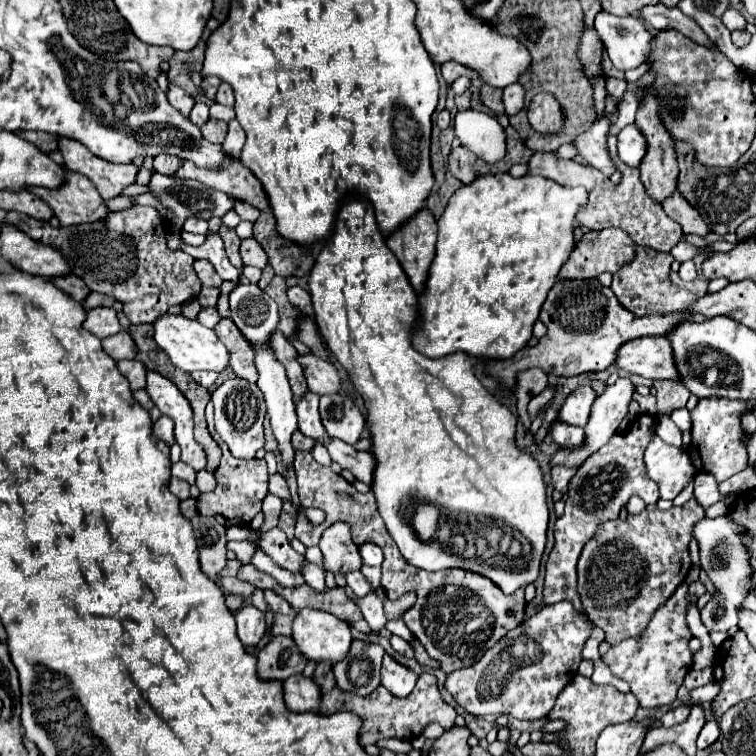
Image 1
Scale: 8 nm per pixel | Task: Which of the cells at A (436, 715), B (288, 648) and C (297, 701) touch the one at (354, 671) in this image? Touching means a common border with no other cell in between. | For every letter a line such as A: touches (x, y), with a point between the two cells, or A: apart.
A: touches (346, 690)
B: apart
C: apart

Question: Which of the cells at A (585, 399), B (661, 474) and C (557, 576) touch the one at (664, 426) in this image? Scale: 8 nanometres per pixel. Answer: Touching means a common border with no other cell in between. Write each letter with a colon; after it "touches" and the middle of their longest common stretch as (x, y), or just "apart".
A: apart
B: touches (670, 444)
C: touches (655, 425)

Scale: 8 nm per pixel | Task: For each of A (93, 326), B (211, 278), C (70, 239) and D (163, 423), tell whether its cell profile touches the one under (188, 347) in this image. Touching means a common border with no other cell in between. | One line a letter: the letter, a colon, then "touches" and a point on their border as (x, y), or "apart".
A: apart
B: apart
C: touches (158, 316)
D: apart

